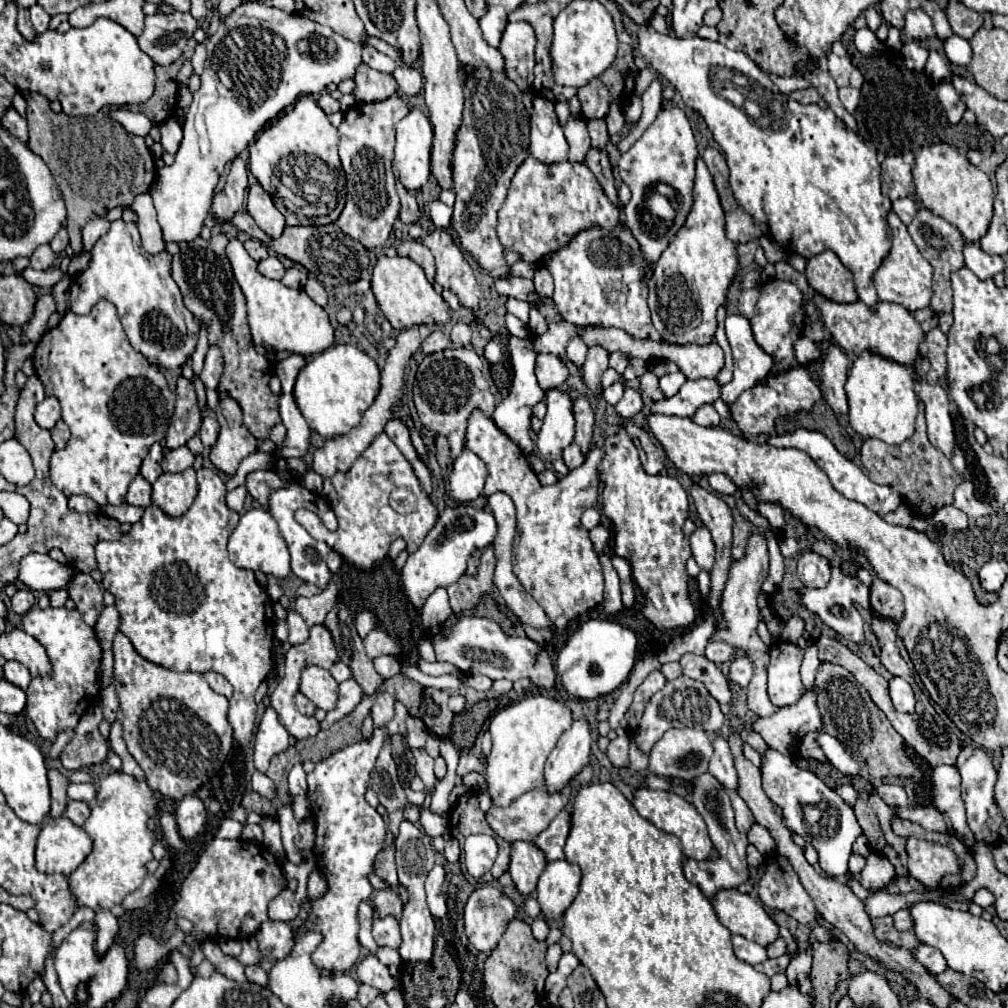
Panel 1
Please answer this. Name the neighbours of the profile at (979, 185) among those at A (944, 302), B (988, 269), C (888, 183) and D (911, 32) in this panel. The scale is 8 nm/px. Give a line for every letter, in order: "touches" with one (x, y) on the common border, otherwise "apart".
A: touches (945, 220)
B: touches (971, 241)
C: touches (913, 180)
D: apart

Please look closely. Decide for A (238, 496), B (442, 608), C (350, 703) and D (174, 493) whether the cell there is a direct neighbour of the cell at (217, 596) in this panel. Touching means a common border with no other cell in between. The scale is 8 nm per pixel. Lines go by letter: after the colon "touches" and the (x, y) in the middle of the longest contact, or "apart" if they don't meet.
A: touches (229, 506)
B: apart
C: apart
D: touches (189, 506)

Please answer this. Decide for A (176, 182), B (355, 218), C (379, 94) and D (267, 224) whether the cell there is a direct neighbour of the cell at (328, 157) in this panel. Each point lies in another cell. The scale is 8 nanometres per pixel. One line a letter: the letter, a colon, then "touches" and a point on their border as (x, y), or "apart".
A: touches (281, 114)
B: touches (344, 173)
C: apart
D: touches (273, 202)

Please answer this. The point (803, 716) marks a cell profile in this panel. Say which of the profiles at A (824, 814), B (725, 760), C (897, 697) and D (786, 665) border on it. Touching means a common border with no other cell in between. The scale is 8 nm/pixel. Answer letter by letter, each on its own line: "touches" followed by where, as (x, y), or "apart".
A: touches (779, 750)
B: apart
C: apart
D: touches (792, 703)

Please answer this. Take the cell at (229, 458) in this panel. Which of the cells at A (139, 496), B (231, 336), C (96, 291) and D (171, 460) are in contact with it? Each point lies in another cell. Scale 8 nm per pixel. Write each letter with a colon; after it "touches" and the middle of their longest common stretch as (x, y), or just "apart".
A: apart
B: touches (242, 416)
C: apart
D: apart

